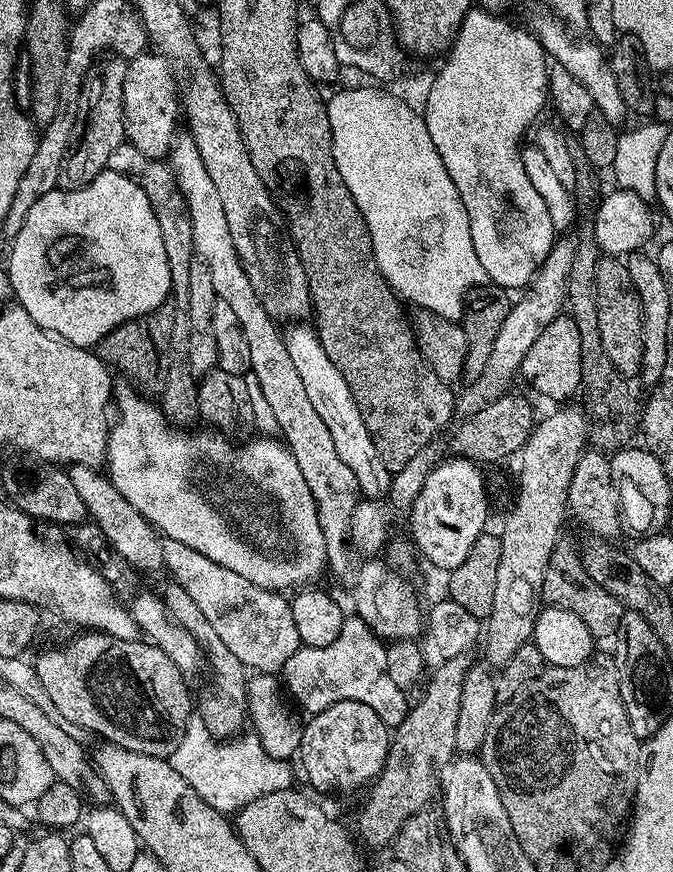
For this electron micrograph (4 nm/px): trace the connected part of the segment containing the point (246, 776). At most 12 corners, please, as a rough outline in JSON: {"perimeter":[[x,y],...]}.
{"perimeter":[[198,712],[168,761],[225,814],[294,784],[255,733],[212,735]]}

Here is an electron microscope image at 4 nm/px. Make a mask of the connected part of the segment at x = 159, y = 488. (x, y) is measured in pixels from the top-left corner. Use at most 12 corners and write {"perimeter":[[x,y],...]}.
{"perimeter":[[117,387],[106,475],[157,532],[283,593],[330,564],[276,438]]}

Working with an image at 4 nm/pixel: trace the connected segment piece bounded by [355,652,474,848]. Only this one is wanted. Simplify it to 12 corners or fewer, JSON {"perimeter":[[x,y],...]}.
{"perimeter":[[468,652],[441,659],[394,728],[356,816],[359,839],[391,845],[438,792],[456,752]]}

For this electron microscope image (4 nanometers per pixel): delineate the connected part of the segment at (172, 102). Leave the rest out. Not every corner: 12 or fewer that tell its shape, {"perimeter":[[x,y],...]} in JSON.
{"perimeter":[[149,50],[128,60],[124,134],[149,162],[178,135],[174,68]]}

